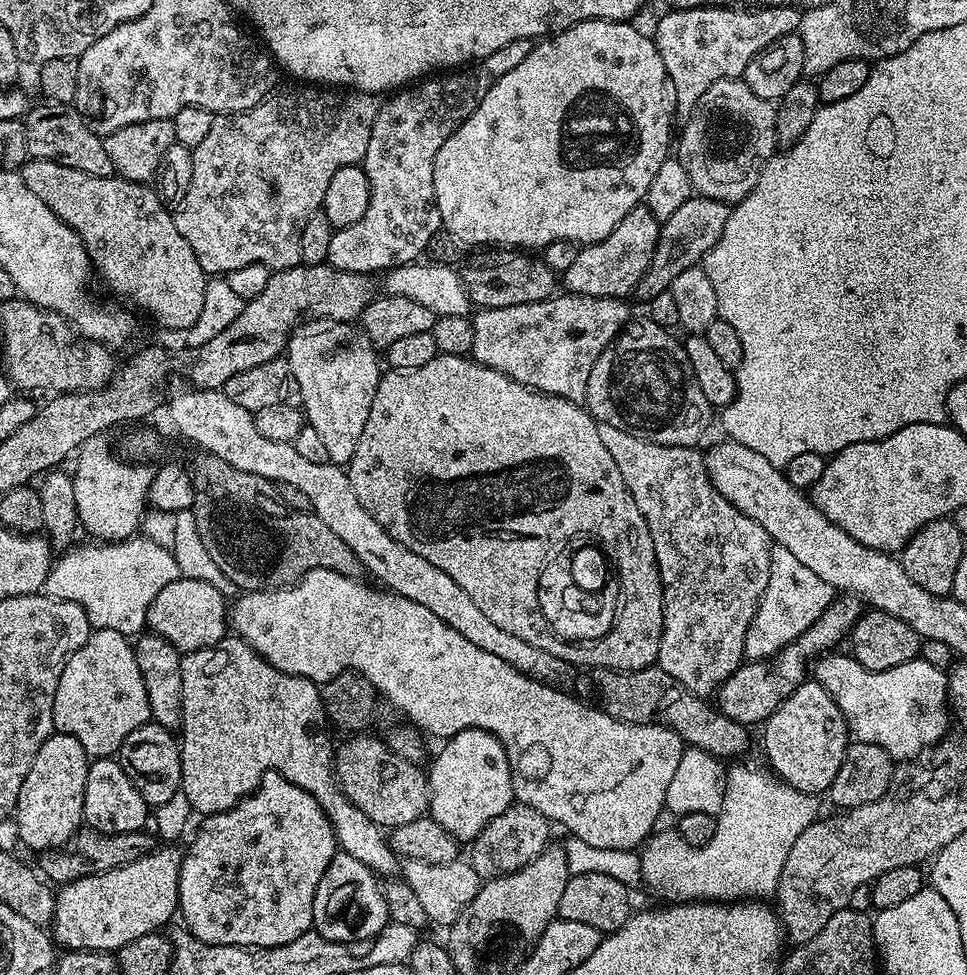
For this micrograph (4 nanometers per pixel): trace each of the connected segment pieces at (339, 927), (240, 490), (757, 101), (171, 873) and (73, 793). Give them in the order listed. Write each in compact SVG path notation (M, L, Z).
M337 851L336 856L326 866L326 874L322 874L322 882L318 882L318 890L314 894L314 914L312 915L312 928L322 938L330 942L343 944L362 944L373 940L377 934L390 923L386 910L386 898L381 881L375 872L372 872L358 858L350 858L350 854Z
M207 454L197 455L196 465L191 465L192 506L190 517L196 523L196 536L204 547L212 564L241 593L266 592L269 588L286 588L297 584L303 576L315 568L325 568L341 572L347 576L359 577L362 569L360 559L318 518L313 511L299 512L279 499L275 491L270 490L269 481L258 474L246 474L246 470L234 470L230 462Z
M740 78L714 82L714 86L710 86L710 90L702 94L698 106L694 106L694 110L686 117L683 124L684 133L681 136L679 133L678 136L678 144L680 140L678 159L682 162L687 177L690 178L693 193L714 198L729 206L739 204L746 198L746 194L750 194L750 190L754 190L760 172L778 148L776 109L773 101L758 98L758 94L754 94L754 90L750 90L750 86L746 86Z
M160 846L138 858L138 862L63 885L56 892L50 925L53 941L64 950L115 954L122 946L134 942L134 938L142 938L142 934L160 932L163 924L178 912L181 859L181 849Z
M53 731L52 735L38 746L38 754L34 754L34 762L30 762L30 771L22 781L22 790L18 790L18 802L14 813L16 832L20 840L28 848L39 854L47 854L55 849L63 848L70 838L81 831L84 824L84 795L86 794L86 774L90 757L82 750L82 742L65 732Z

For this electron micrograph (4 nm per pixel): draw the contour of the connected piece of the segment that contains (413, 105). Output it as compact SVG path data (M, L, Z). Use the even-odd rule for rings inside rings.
M515 40L467 70L436 74L393 91L377 107L370 146L362 161L370 182L370 206L354 226L333 231L327 263L347 272L383 274L389 268L419 261L427 253L430 238L442 228L434 194L434 158L438 158L442 142L470 118L488 87L506 70L514 70L532 46L533 41Z

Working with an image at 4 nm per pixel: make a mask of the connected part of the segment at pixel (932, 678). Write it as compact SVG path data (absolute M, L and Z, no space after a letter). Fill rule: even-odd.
M825 654L815 661L814 679L824 687L826 694L830 694L830 698L834 698L838 710L842 710L842 718L848 723L848 731L855 743L882 746L882 750L886 750L886 754L890 754L893 761L903 762L919 756L925 748L932 747L936 741L948 735L950 701L945 669L935 668L925 658L917 658L902 662L902 666L894 666L890 670L875 672L866 670L866 666L862 666L850 654L836 655Z

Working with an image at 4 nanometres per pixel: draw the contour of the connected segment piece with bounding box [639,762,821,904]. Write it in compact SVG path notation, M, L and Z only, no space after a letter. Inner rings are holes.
M744 762L733 763L727 769L726 790L723 791L722 808L719 810L719 814L716 816L716 824L714 835L705 846L692 846L685 839L682 839L679 832L675 830L669 830L669 832L657 831L655 834L648 837L644 841L642 847L639 849L640 853L640 879L643 887L648 887L650 891L656 896L661 896L661 901L669 903L699 903L699 902L715 902L715 903L735 903L745 900L762 900L771 897L775 891L777 882L781 878L782 866L785 865L786 855L790 852L790 847L794 846L794 841L802 834L802 831L807 826L812 825L815 820L819 819L820 802L821 800L815 793L804 792L800 790L794 790L788 784L782 780L774 777L767 771L762 772L760 769L754 766L748 766L746 764L740 764Z

